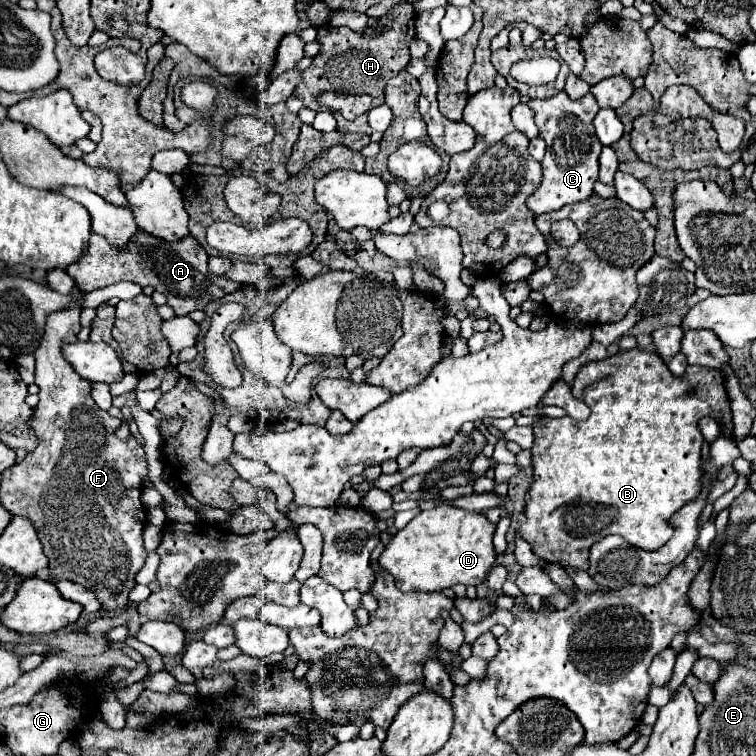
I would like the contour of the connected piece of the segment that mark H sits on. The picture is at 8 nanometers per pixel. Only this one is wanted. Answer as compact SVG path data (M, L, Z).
M405 10L403 14L395 14L385 22L385 28L374 38L374 26L369 26L367 34L359 36L349 28L333 28L321 26L317 28L321 50L313 58L311 66L303 72L301 84L295 88L295 98L303 102L303 106L315 110L315 96L319 92L367 92L375 98L375 104L383 104L383 86L385 82L403 70L409 56L409 42L415 38L415 12Z

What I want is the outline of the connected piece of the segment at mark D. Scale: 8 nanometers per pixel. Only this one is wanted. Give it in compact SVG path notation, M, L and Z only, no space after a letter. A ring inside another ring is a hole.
M441 504L433 510L423 510L419 512L403 530L399 530L391 544L381 552L379 564L395 578L395 586L403 592L435 592L443 588L451 588L455 584L481 584L485 582L489 570L495 564L495 548L493 548L493 534L495 534L495 524L485 518L481 512L469 512L463 508L455 508L451 504Z

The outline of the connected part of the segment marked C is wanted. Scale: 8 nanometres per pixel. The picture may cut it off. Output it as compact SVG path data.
M559 92L549 98L529 100L531 110L535 112L535 122L539 126L539 136L547 142L547 152L541 162L543 180L539 188L527 198L527 208L539 216L545 212L559 210L565 204L585 200L593 194L593 184L599 174L599 154L603 144L595 138L593 118L599 110L595 96L587 94L579 100L571 100L567 92Z

